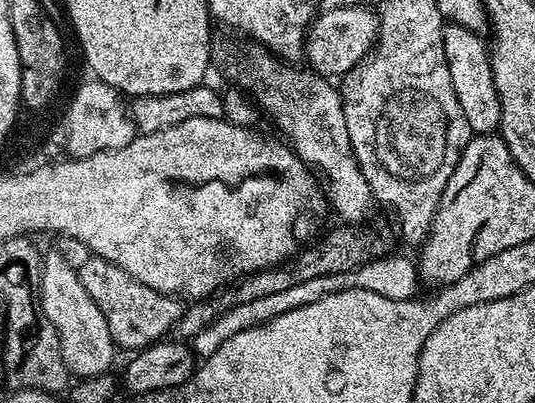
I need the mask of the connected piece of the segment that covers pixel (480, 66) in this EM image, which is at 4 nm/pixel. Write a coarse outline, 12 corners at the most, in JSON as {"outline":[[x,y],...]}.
{"outline":[[446,23],[443,54],[473,134],[501,126],[486,41]]}

